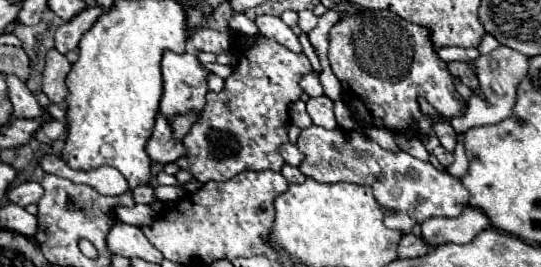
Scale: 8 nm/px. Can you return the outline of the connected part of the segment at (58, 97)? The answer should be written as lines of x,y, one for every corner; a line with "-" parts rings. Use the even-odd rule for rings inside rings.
51,49
47,53
45,69
43,69
43,93
51,99
51,103
65,105
67,97
67,73
71,71
71,63
65,55
61,55
57,49

